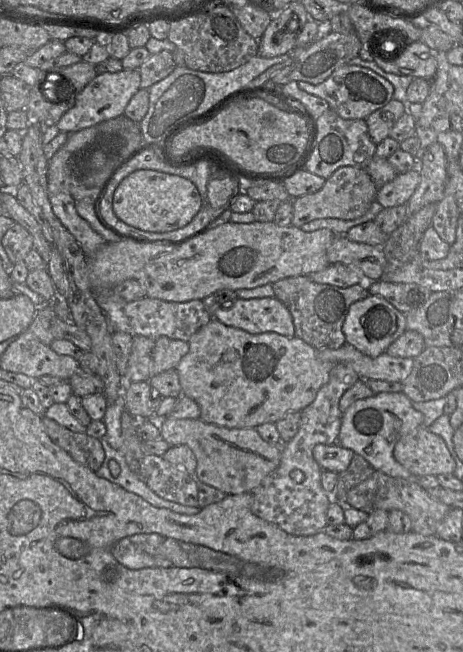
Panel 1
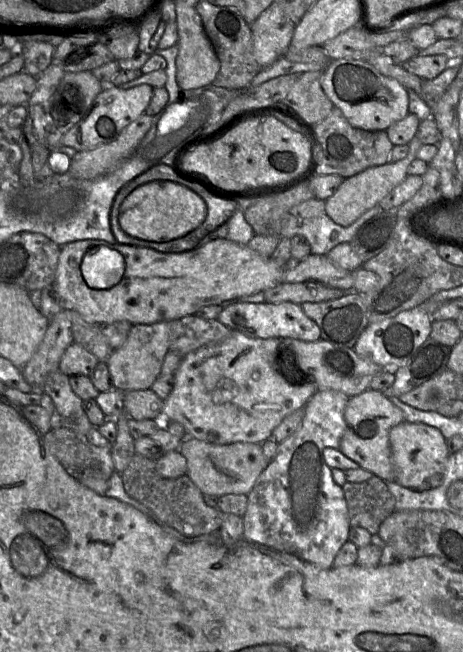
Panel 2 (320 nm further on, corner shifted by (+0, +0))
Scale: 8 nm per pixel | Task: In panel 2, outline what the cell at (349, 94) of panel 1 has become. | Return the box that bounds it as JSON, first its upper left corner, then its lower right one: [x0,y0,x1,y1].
[321,59,409,131]

